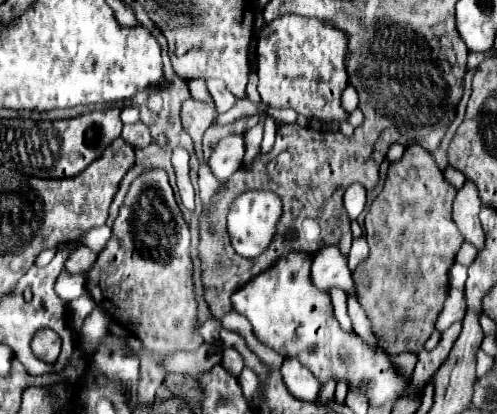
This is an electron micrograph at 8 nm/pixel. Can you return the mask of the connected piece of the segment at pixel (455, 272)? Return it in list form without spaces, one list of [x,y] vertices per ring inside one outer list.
[[[457,262],[454,263],[454,266],[449,270],[449,285],[452,288],[464,289],[465,282],[468,277],[467,268],[460,266]]]

